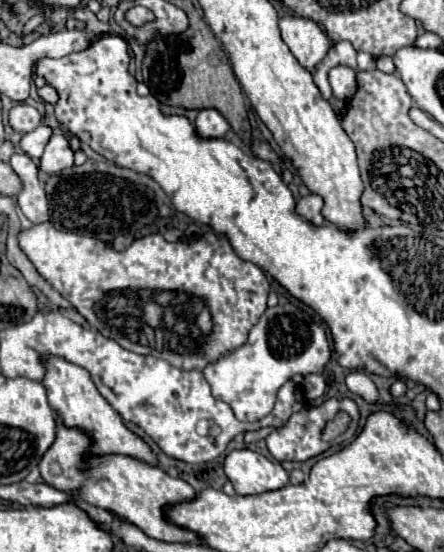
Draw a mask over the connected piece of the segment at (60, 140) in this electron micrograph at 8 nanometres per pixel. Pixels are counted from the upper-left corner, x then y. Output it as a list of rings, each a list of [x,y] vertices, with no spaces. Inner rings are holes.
[[[54,132],[40,158],[40,170],[46,174],[56,174],[70,166],[74,166],[74,152],[68,144],[68,138],[62,132]]]

